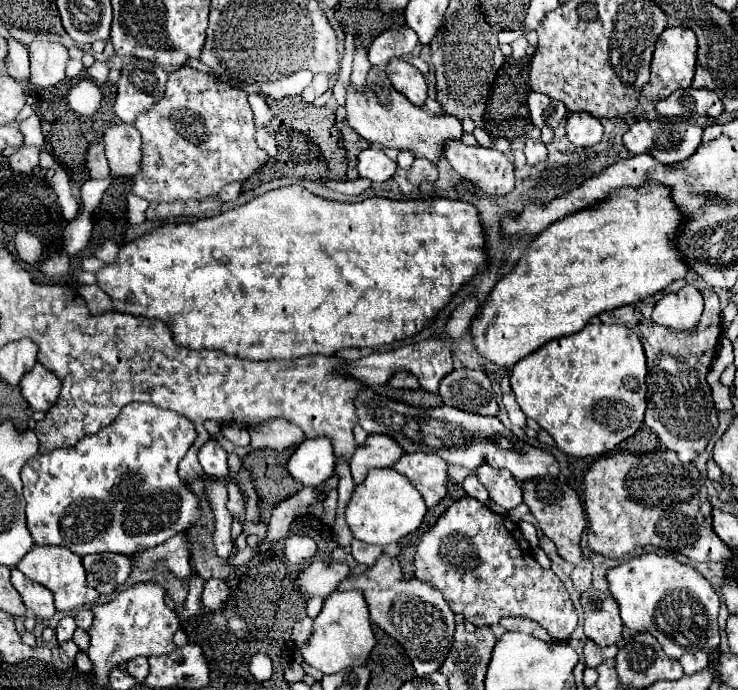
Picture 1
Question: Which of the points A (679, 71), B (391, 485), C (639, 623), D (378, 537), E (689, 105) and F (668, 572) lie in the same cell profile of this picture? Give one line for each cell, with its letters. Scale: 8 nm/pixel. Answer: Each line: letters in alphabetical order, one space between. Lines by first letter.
A
B D
C F
E

